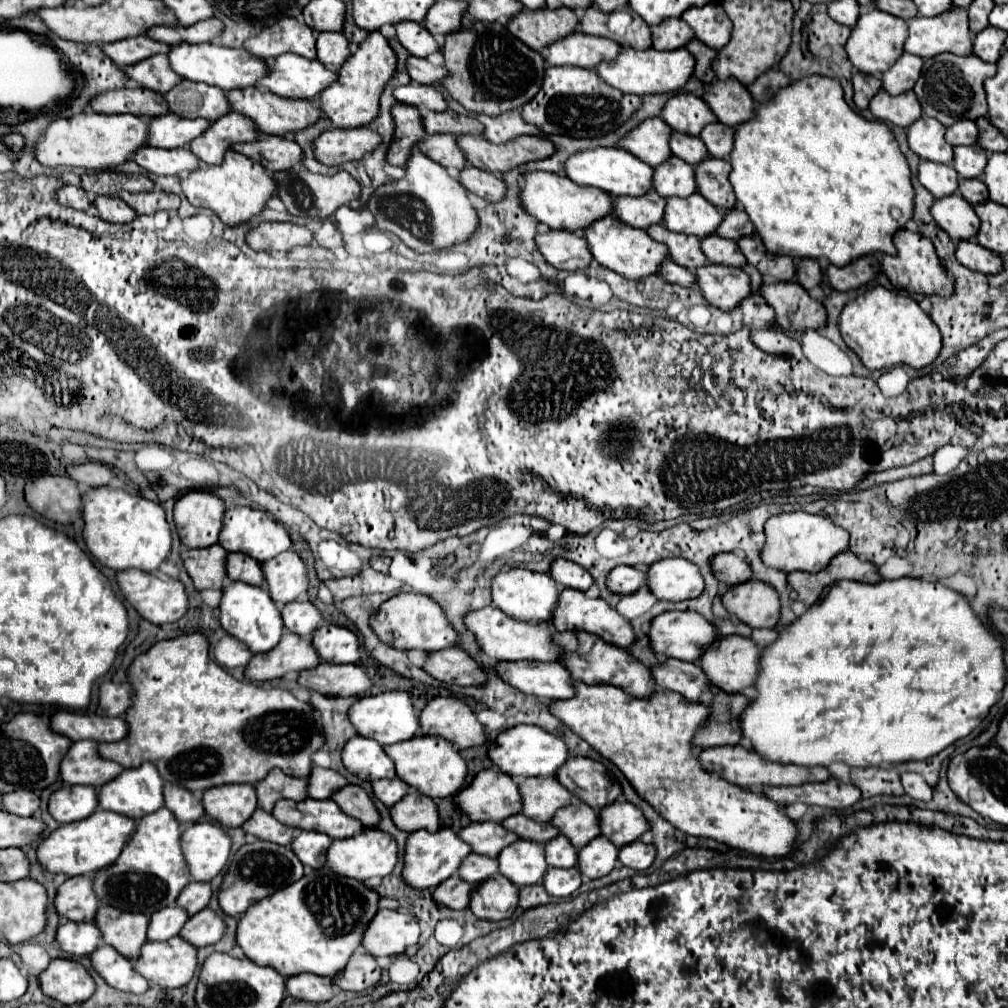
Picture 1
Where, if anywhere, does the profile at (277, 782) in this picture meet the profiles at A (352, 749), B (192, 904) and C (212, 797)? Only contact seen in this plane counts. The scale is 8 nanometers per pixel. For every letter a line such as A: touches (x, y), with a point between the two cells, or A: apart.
A: apart
B: apart
C: touches (255, 794)

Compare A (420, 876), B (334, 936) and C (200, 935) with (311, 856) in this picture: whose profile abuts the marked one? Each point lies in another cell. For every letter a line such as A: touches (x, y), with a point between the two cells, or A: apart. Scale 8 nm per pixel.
A: apart
B: touches (316, 868)
C: apart

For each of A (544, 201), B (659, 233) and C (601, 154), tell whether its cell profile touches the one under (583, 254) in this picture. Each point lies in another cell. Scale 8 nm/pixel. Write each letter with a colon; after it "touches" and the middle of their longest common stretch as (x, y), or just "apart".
A: touches (563, 229)
B: apart
C: apart

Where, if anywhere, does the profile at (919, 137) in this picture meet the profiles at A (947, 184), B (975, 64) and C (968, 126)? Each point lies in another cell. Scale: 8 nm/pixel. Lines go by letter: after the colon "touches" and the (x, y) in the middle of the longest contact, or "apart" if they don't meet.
A: touches (936, 162)
B: touches (935, 119)
C: touches (946, 140)

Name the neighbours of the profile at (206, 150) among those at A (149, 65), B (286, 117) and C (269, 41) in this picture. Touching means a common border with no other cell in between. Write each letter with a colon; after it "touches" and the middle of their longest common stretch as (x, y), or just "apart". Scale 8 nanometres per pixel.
A: apart
B: touches (248, 118)
C: apart

